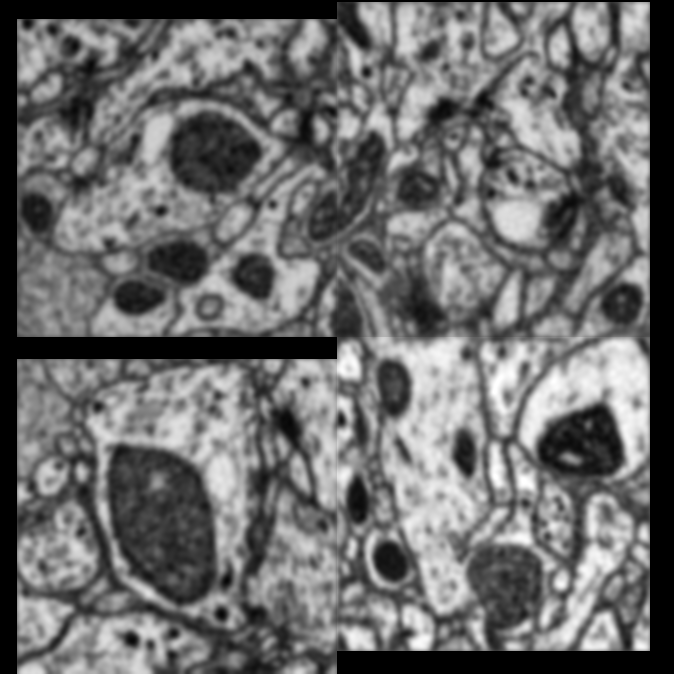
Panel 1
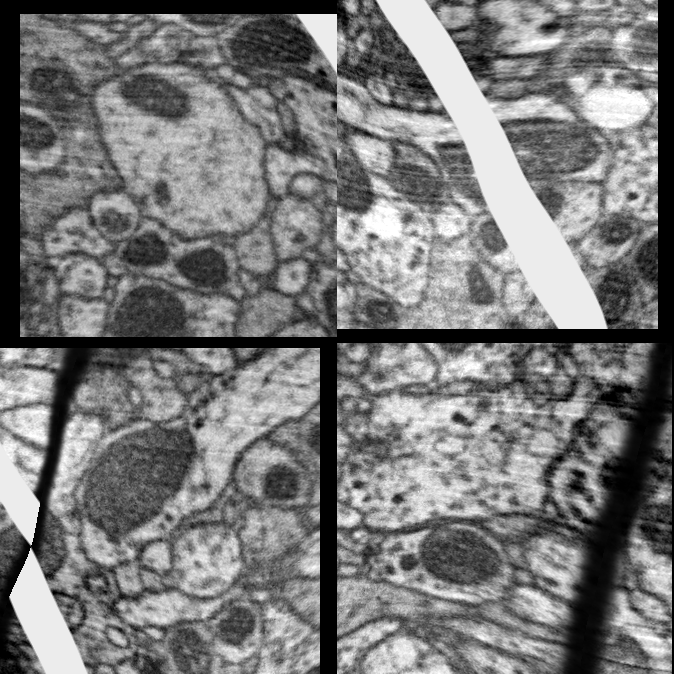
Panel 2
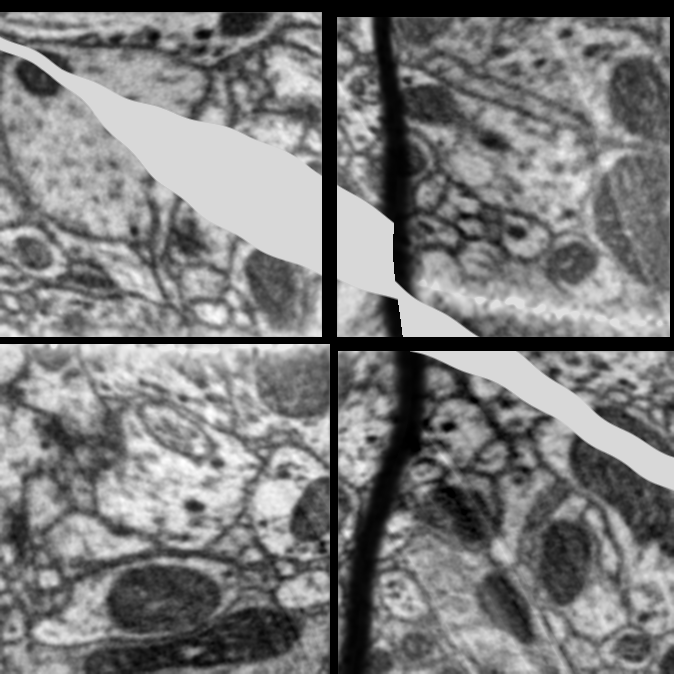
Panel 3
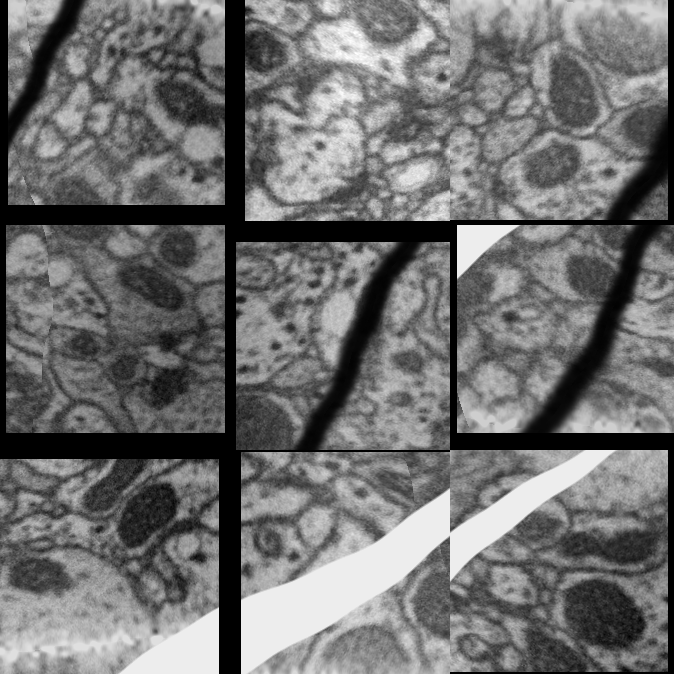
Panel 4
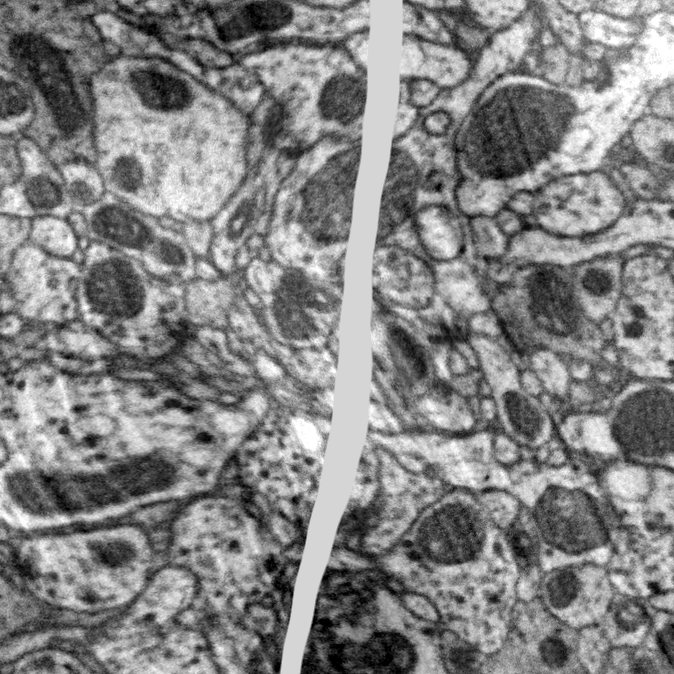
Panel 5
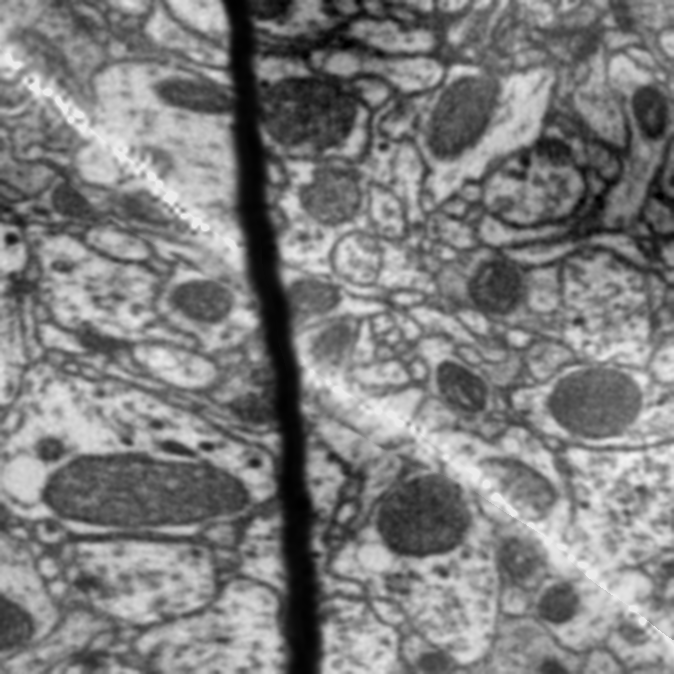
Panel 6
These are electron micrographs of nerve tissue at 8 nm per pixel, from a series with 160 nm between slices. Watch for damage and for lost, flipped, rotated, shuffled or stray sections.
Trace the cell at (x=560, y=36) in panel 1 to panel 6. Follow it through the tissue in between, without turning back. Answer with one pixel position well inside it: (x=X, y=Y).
(x=413, y=75)

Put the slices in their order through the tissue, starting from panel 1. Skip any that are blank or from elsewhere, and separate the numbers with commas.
1, 6, 5, 2, 4, 3

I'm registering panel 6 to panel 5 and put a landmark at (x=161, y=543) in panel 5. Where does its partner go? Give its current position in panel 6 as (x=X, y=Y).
(x=247, y=556)

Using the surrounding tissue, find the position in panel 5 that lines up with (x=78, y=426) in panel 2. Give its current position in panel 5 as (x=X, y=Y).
(x=470, y=73)

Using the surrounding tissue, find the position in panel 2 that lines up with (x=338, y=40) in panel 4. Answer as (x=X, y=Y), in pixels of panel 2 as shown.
(x=346, y=385)

